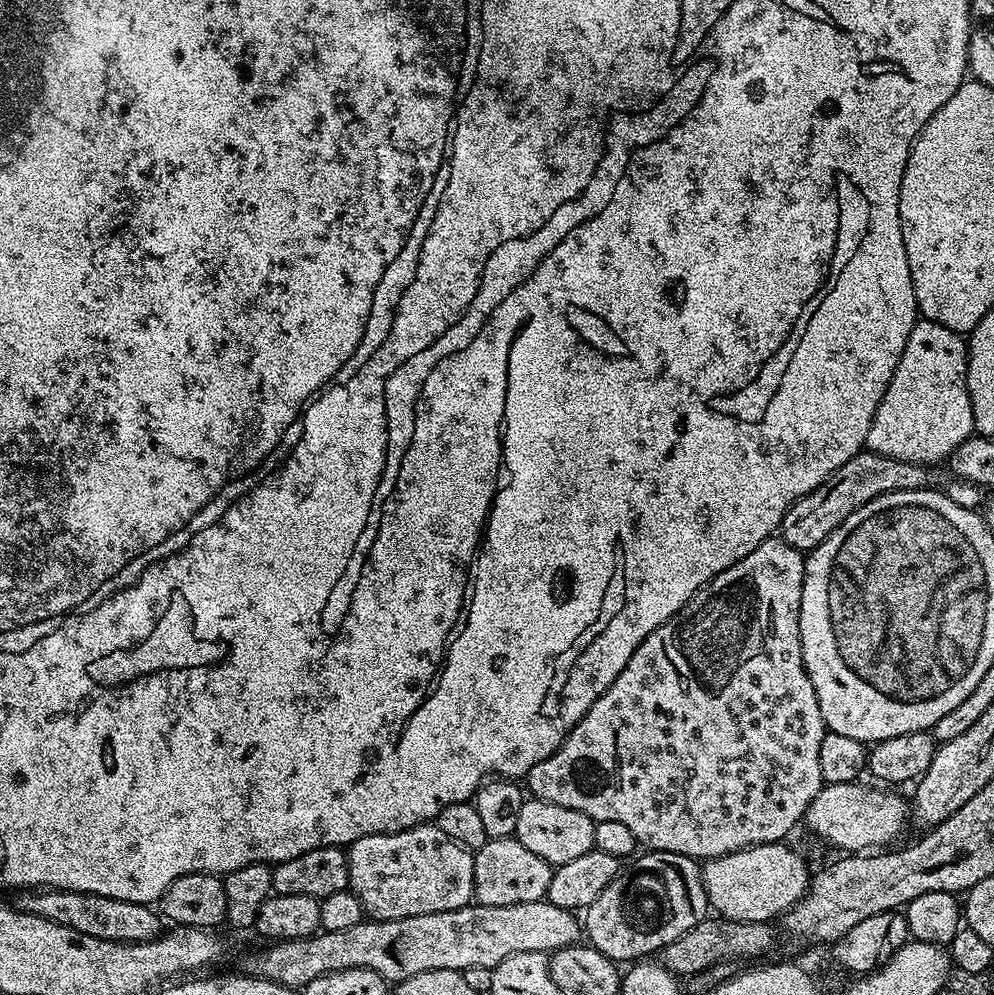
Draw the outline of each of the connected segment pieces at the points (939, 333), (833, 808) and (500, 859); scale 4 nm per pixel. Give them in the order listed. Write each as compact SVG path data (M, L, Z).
M917 319L914 330L910 330L910 338L906 342L906 350L902 350L902 358L898 362L898 366L894 370L894 378L890 378L890 386L886 390L886 394L882 398L882 402L878 406L878 410L874 414L874 418L870 422L870 430L868 431L867 451L877 452L883 456L890 458L898 458L902 462L914 462L915 464L923 464L925 466L933 466L939 462L947 461L952 455L954 449L973 435L976 426L976 419L972 413L972 403L970 402L970 394L968 393L968 345L965 337L961 333L950 330L946 326L942 326L933 320Z
M864 782L855 784L830 784L821 788L810 802L806 824L816 836L825 836L824 840L844 854L864 854L870 850L880 850L892 839L899 838L900 828L910 824L910 804L907 799L895 796L895 791L883 787L867 788Z
M515 835L493 840L489 838L474 852L474 890L475 903L486 906L518 906L522 902L538 902L548 895L553 865L547 864L538 854L526 850Z

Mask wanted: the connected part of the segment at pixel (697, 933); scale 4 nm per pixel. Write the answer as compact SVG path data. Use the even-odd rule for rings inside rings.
M706 918L698 922L698 926L686 930L686 934L682 934L663 948L662 963L676 977L691 978L707 972L716 964L737 962L736 960L756 960L759 956L766 955L776 944L776 932L772 927L771 923Z

